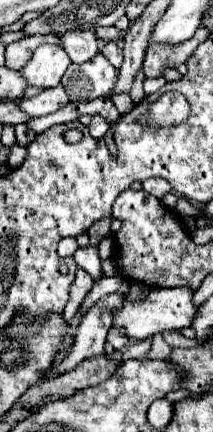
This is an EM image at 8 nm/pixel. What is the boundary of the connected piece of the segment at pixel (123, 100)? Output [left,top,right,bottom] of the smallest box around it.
[112,94,134,116]

